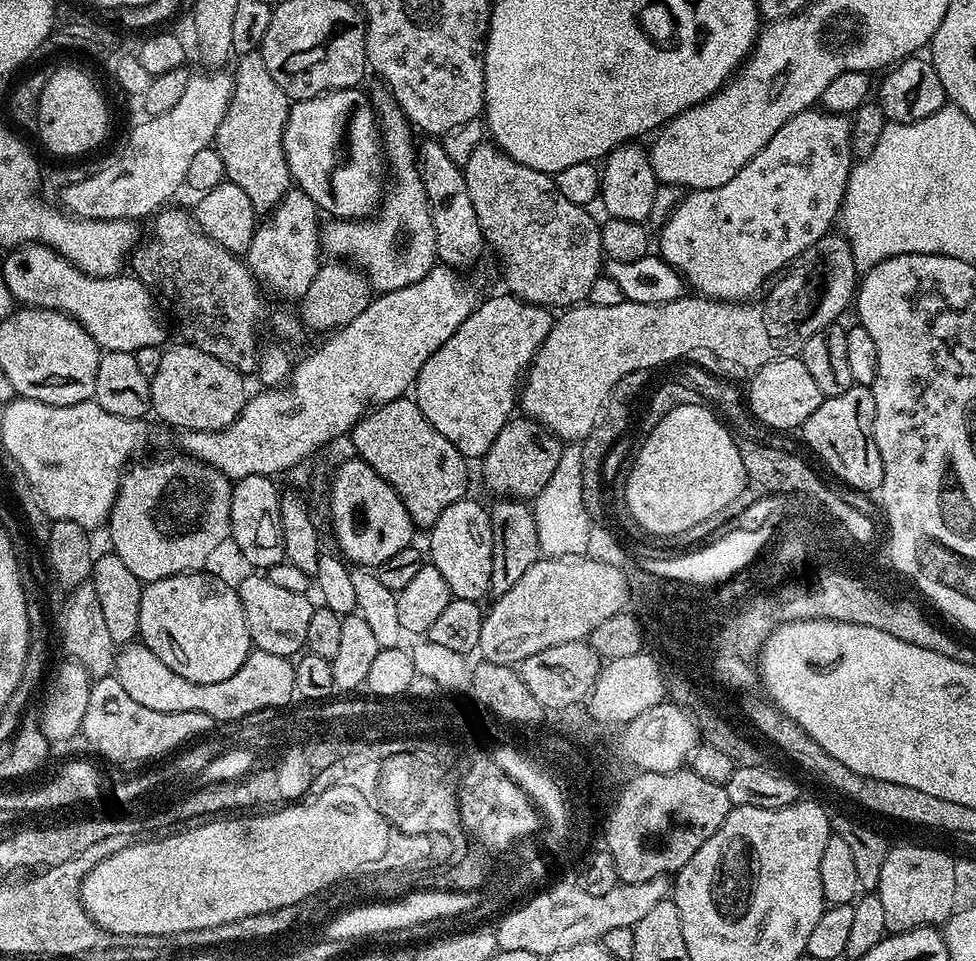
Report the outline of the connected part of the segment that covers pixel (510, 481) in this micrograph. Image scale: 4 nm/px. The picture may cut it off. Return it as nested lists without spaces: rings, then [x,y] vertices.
[[[510,419],[502,430],[498,430],[498,438],[494,438],[494,444],[482,458],[484,484],[493,492],[493,497],[535,501],[536,496],[542,494],[546,482],[550,482],[563,453],[564,444],[549,428],[543,428],[536,420]]]

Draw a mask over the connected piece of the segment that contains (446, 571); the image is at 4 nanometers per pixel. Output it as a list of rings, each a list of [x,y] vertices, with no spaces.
[[[465,498],[454,502],[454,506],[446,506],[442,510],[442,518],[434,522],[427,533],[427,555],[430,562],[446,578],[446,586],[457,600],[483,601],[489,595],[491,576],[491,551],[494,547],[491,534],[491,518],[489,509],[480,505],[473,498]]]

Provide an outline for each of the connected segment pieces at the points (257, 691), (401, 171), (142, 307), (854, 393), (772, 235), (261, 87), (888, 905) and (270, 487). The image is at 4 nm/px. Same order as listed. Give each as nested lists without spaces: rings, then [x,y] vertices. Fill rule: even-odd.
[[[142,642],[123,645],[116,653],[116,680],[122,682],[122,690],[150,710],[162,710],[166,714],[179,712],[197,712],[210,714],[214,722],[220,720],[240,720],[243,716],[252,716],[255,712],[264,712],[267,708],[284,710],[293,703],[296,696],[294,686],[294,664],[289,657],[278,654],[266,654],[266,650],[256,648],[249,652],[246,662],[230,678],[222,682],[190,682],[182,674],[174,674],[154,650]]]
[[[383,87],[371,89],[370,99],[378,117],[378,131],[386,153],[386,172],[388,168],[392,181],[386,184],[375,218],[329,219],[321,227],[320,246],[325,257],[355,266],[367,277],[371,287],[381,293],[402,290],[402,286],[414,286],[414,282],[426,278],[430,270],[437,267],[438,257],[434,242],[434,222],[430,218],[426,186],[420,177],[418,140],[412,137],[412,123],[404,116],[404,111],[391,92]]]
[[[21,244],[7,255],[2,278],[17,305],[49,308],[73,316],[104,352],[135,353],[142,350],[142,346],[160,346],[165,343],[161,305],[153,289],[147,288],[135,276],[87,276],[66,257],[59,256],[45,244]]]
[[[854,386],[846,390],[846,394],[838,394],[824,399],[806,418],[802,426],[804,440],[808,443],[808,448],[816,456],[824,459],[824,464],[840,480],[845,480],[847,487],[852,490],[859,490],[863,493],[875,493],[882,486],[884,477],[884,467],[882,466],[882,454],[878,454],[878,442],[874,442],[874,394],[871,387]]]
[[[809,110],[802,114],[794,114],[794,118],[790,118],[790,122],[786,122],[786,126],[782,126],[782,130],[778,130],[778,134],[774,134],[774,138],[770,138],[770,142],[766,142],[766,146],[762,146],[762,150],[758,150],[758,154],[754,154],[754,158],[750,158],[750,162],[746,162],[746,166],[742,166],[742,170],[738,170],[738,174],[734,174],[734,178],[730,178],[730,182],[722,182],[722,186],[717,188],[701,188],[691,191],[685,200],[683,197],[677,203],[667,219],[659,225],[659,228],[661,228],[660,240],[658,236],[658,248],[660,244],[658,255],[673,270],[680,273],[691,287],[693,284],[696,287],[693,289],[699,295],[710,300],[747,302],[753,299],[781,268],[785,268],[794,258],[798,258],[798,254],[802,254],[802,250],[814,246],[814,242],[818,242],[822,237],[829,235],[833,231],[840,214],[840,207],[844,201],[846,182],[852,173],[853,163],[852,121],[848,116],[839,116],[833,112],[823,110]]]
[[[259,50],[247,52],[235,62],[237,63],[236,72],[231,73],[230,106],[222,118],[222,124],[218,126],[214,146],[222,158],[227,183],[238,186],[246,193],[246,198],[250,198],[250,206],[254,206],[256,213],[267,214],[280,205],[284,195],[293,187],[290,166],[286,162],[286,154],[282,146],[282,134],[286,126],[290,101],[288,95],[282,90],[282,86],[274,82],[270,70],[266,70],[266,62],[262,62],[262,54]]]
[[[920,844],[889,847],[886,862],[882,862],[882,878],[875,889],[886,913],[889,933],[940,926],[952,917],[957,911],[954,866],[955,859],[936,848],[923,848]]]
[[[247,476],[232,485],[230,502],[230,538],[238,549],[246,554],[246,559],[256,570],[267,570],[286,560],[284,555],[284,535],[280,517],[281,489],[270,476]]]

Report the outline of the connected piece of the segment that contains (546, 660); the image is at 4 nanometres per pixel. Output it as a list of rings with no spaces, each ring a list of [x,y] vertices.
[[[576,640],[558,644],[524,659],[518,668],[527,688],[546,710],[562,712],[578,702],[583,703],[592,693],[602,667],[602,658],[589,641]]]

